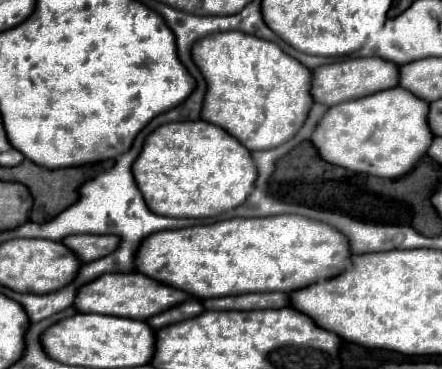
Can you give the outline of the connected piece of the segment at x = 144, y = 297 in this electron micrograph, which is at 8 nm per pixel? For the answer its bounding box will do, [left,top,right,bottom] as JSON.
[73,273,189,321]

